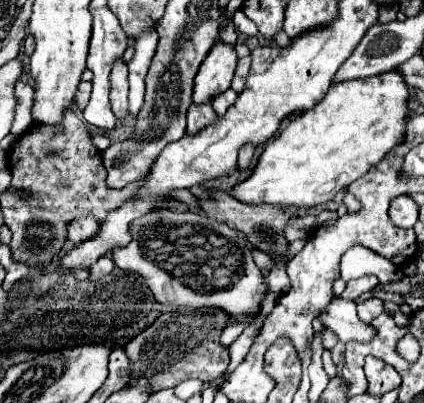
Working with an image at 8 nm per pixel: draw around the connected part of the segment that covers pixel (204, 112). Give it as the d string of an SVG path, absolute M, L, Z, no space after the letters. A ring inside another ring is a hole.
M192 105L188 109L188 127L186 127L186 135L196 135L198 131L206 129L208 125L216 123L218 115L214 113L214 109L210 105L202 105L202 107L196 107Z

